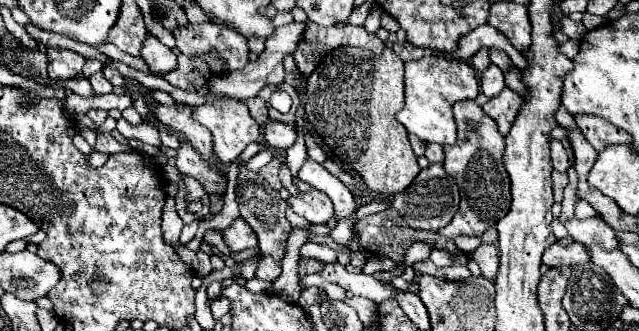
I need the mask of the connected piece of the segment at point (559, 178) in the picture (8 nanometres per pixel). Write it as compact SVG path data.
M553 171L551 179L553 179L553 193L555 193L555 201L557 201L557 203L561 203L561 201L563 201L563 189L565 189L565 187L567 187L567 183L569 183L567 173L557 173L557 171Z

